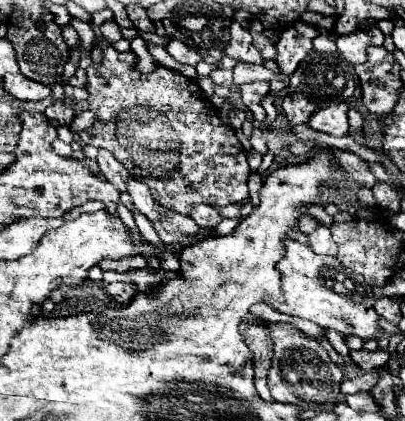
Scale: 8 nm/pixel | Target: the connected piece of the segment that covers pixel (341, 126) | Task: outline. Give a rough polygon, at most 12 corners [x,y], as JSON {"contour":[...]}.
{"contour":[[348,105],[320,109],[312,129],[342,137],[348,133]]}

